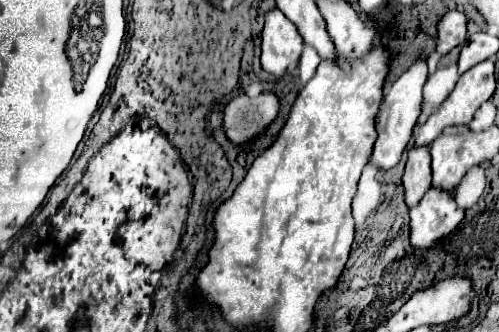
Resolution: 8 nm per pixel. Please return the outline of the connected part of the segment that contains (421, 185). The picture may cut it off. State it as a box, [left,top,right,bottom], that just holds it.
[402,147,432,207]

